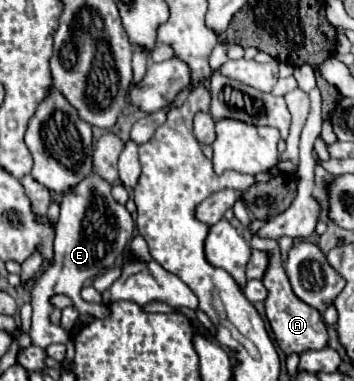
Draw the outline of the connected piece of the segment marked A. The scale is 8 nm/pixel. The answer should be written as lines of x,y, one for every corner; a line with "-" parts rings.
253,237
251,239
251,247
255,249
263,249
263,251
269,251
271,255
271,263
269,263
269,269
263,277
263,283
269,291
267,299
265,299
265,311
267,311
267,319
271,323
271,329
275,333
275,339
279,343
279,347
285,351
285,355
291,355
291,353
303,353
307,349
323,349
327,347
327,329
325,329
325,323
321,319
321,313
315,311
313,307
309,307
307,303
303,303
291,289
289,285
289,279
283,271
283,263
279,259
279,247
277,247
277,241
273,239
261,239
261,237

